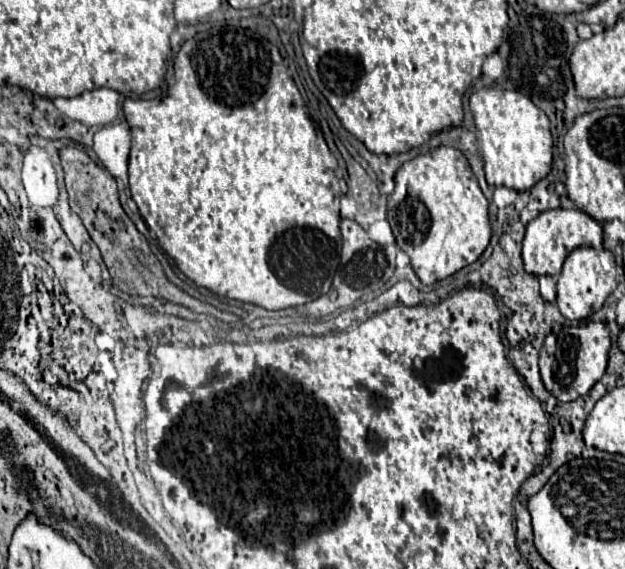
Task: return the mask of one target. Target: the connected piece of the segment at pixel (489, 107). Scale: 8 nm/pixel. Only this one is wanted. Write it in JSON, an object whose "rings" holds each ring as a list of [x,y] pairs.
{"rings":[[[482,88],[470,96],[476,138],[488,184],[506,186],[518,192],[532,188],[552,168],[552,136],[548,116],[534,102],[514,90]]]}

